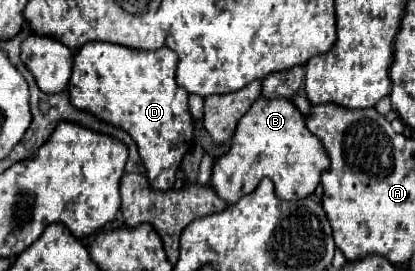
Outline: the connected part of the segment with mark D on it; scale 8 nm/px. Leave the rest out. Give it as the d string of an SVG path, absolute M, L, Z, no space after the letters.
M86 43L74 55L72 77L68 83L70 103L76 109L92 113L96 119L124 129L134 139L134 143L138 145L142 165L146 167L146 177L150 187L162 191L172 189L180 161L192 145L192 131L194 131L192 115L188 113L188 93L182 91L174 81L176 65L178 65L176 53L168 47L162 47L158 51L134 51L112 43Z

